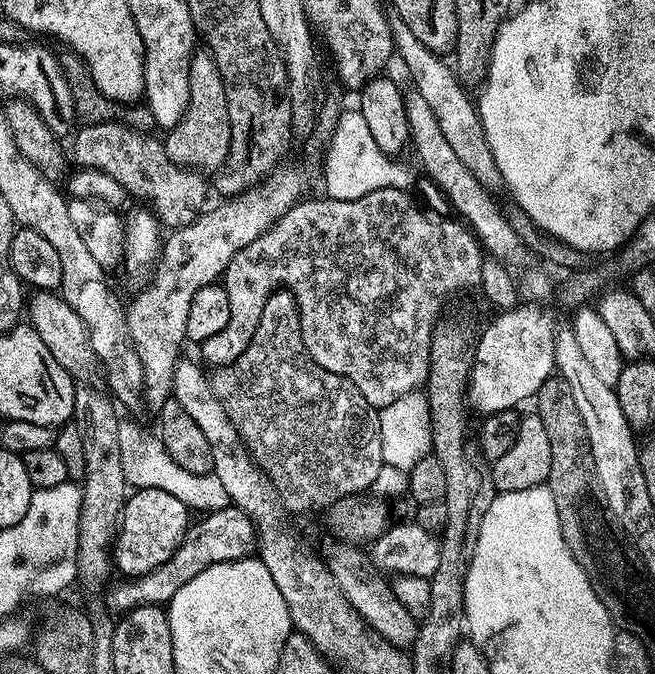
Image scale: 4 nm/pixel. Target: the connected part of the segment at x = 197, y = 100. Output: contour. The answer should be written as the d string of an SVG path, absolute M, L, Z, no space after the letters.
M200 50L190 64L190 98L184 116L167 129L162 143L170 162L179 168L190 168L201 174L215 174L226 162L230 150L230 106L226 102L226 86L218 74L214 58Z

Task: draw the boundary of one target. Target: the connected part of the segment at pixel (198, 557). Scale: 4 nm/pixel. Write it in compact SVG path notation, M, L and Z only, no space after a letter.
M229 506L201 515L198 520L197 524L195 521L189 527L178 550L174 550L174 554L162 562L162 566L150 570L144 576L125 579L125 584L113 590L112 600L120 610L131 610L137 604L167 605L179 588L186 586L190 578L198 578L198 574L202 574L202 570L211 564L242 560L253 555L258 544L258 528L242 509Z

